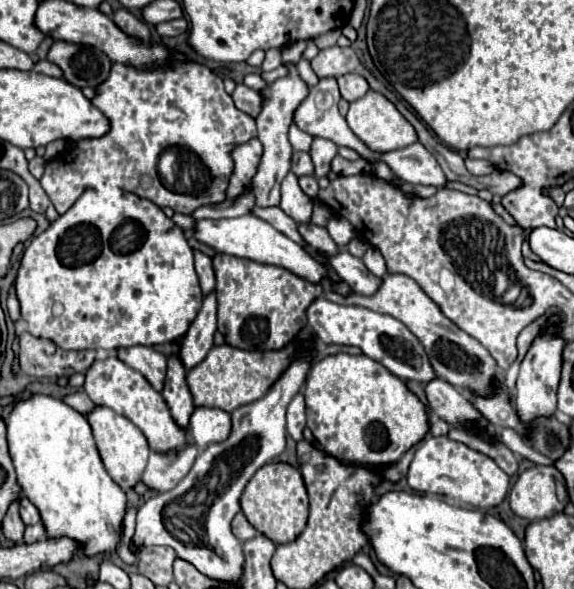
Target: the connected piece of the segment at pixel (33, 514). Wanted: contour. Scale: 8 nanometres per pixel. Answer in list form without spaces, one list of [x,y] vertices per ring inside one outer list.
[[[22,497],[20,499],[20,517],[26,525],[34,525],[40,521],[40,511],[30,503],[30,499]]]

